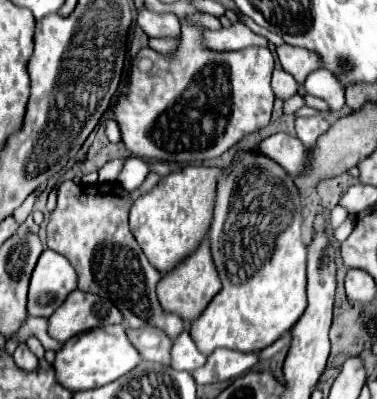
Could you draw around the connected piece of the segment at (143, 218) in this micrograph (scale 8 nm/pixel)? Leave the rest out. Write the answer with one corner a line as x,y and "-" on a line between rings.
184,167
178,173
162,177
162,181
146,195
142,195
130,209
130,231
148,261
160,271
176,269
196,247
206,239
212,223
218,181
228,173
220,167

